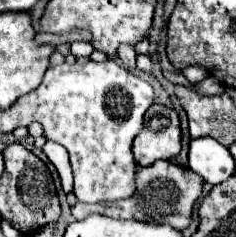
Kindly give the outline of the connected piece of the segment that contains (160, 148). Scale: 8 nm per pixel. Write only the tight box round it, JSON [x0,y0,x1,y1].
[132,105,180,167]

